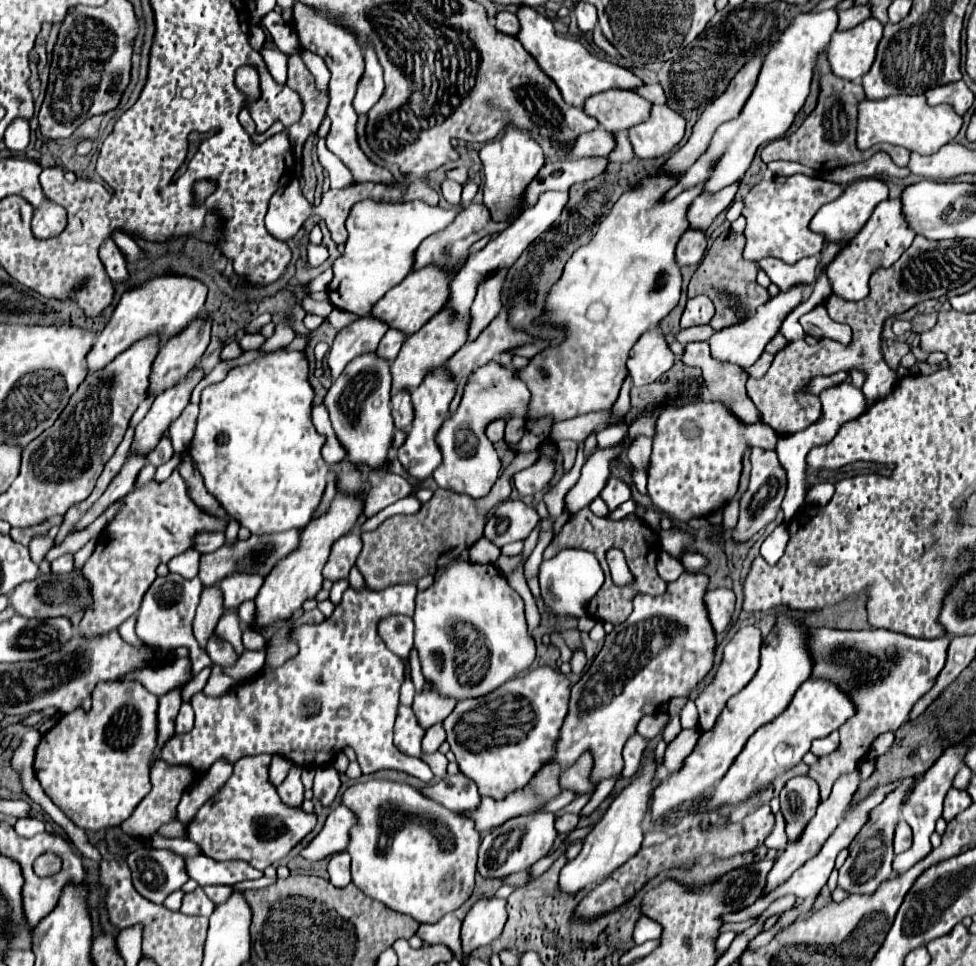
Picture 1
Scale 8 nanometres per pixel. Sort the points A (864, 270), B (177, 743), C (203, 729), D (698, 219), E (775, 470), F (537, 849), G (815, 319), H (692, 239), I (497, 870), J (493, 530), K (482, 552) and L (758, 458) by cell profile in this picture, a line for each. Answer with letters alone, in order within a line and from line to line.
A
B C
D
E L
F I
G
H
J
K

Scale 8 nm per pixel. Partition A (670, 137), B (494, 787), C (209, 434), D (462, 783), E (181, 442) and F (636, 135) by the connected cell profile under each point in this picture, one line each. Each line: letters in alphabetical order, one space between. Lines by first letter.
A F
B
C
D
E

